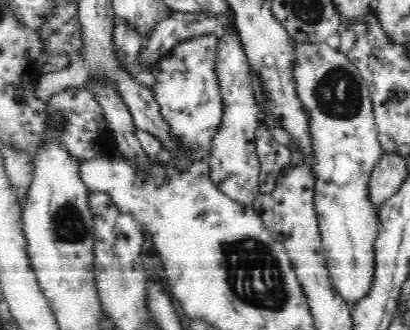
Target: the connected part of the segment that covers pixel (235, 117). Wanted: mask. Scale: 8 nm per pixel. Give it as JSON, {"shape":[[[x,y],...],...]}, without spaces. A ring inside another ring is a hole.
{"shape":[[[236,29],[219,34],[215,66],[224,110],[223,121],[220,123],[219,131],[213,137],[210,156],[207,159],[210,178],[230,199],[244,206],[251,206],[262,194],[255,133],[263,118],[253,87],[252,68]]]}

